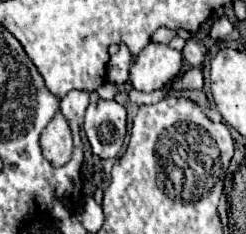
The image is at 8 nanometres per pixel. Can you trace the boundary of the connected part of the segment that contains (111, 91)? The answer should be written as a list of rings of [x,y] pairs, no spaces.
[[[105,83],[100,86],[96,91],[100,98],[106,100],[112,100],[115,96],[119,93],[126,92],[128,93],[129,90],[132,90],[133,86],[130,83],[125,83],[122,85],[112,85],[110,83]]]

